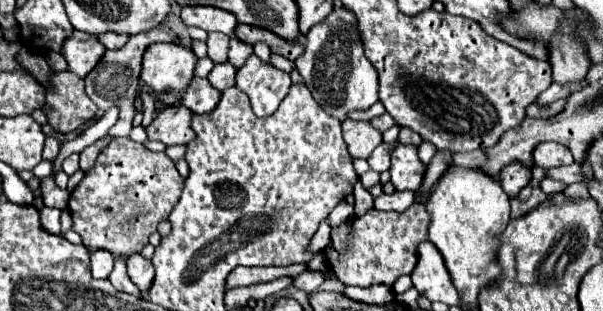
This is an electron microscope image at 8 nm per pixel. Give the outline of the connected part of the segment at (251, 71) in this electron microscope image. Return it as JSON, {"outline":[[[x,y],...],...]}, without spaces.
{"outline":[[[250,54],[244,66],[236,70],[236,88],[248,94],[256,116],[274,114],[290,84],[292,80],[284,70],[260,60],[256,54]]]}

